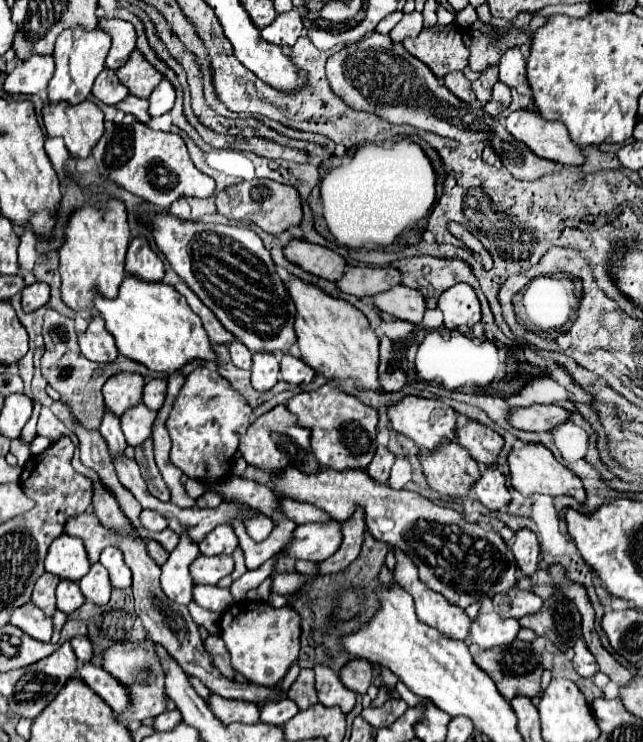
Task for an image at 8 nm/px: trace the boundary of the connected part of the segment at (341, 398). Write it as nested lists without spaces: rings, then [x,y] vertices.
[[[325,384],[315,392],[301,392],[293,396],[287,402],[287,410],[297,416],[301,426],[311,428],[311,448],[323,468],[365,470],[369,466],[377,448],[377,412],[373,408],[361,404],[355,396],[343,392],[339,386]]]

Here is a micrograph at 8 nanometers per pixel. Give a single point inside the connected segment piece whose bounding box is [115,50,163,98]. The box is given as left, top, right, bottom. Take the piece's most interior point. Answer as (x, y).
(137, 74)

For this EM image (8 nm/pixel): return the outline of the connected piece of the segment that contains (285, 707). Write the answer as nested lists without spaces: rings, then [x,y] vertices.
[[[279,700],[279,702],[267,702],[265,708],[261,710],[261,722],[273,724],[273,726],[283,726],[289,718],[293,718],[299,712],[297,704],[291,700]]]

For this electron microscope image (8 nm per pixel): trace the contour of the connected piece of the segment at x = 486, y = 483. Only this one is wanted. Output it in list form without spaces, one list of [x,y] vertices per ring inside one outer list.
[[[493,466],[483,468],[483,474],[481,474],[479,482],[473,486],[473,492],[479,498],[479,502],[485,508],[489,508],[491,512],[505,510],[505,506],[511,504],[511,494],[509,494],[509,488],[507,488],[507,480]]]

